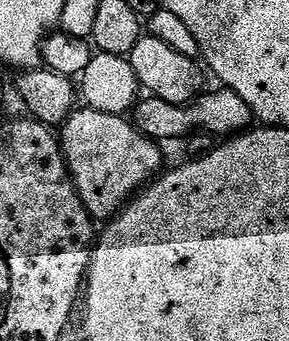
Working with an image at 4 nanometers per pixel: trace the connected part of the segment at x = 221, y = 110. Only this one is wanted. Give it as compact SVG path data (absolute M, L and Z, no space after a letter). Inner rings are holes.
M221 87L218 90L218 93L206 92L184 107L172 105L158 97L146 96L138 100L132 110L131 120L142 135L158 143L166 143L165 141L171 140L172 137L181 137L185 132L189 135L196 134L198 131L212 135L219 135L219 133L236 135L248 130L251 125L251 114L247 103L243 103L239 95L235 95L227 88Z

